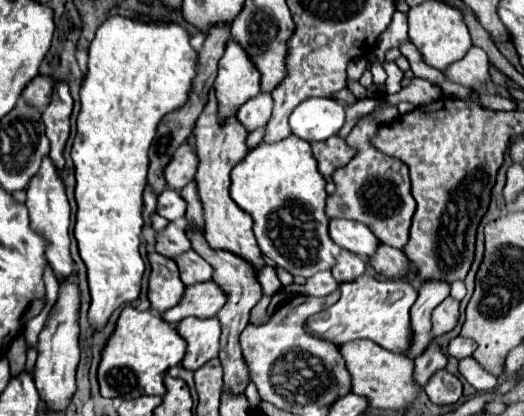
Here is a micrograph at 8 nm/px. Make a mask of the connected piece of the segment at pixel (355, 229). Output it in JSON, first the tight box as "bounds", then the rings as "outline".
{"bounds":[329,219,379,255],"outline":[[[329,219],[329,237],[341,247],[357,255],[371,255],[375,253],[379,241],[375,235],[357,221],[351,219]]]}

